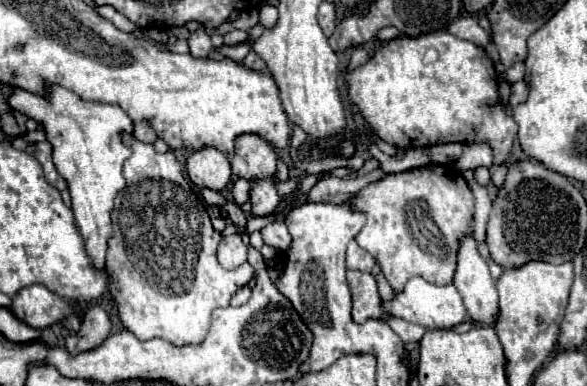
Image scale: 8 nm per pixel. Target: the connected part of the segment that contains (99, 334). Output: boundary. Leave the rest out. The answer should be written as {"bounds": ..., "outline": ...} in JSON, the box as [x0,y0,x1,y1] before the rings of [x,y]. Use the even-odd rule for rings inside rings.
{"bounds":[65,306,113,354],"outline":[[[91,306],[91,310],[87,310],[87,314],[83,316],[81,330],[77,334],[73,334],[73,336],[67,336],[65,346],[67,346],[67,350],[71,354],[97,348],[109,336],[111,326],[113,324],[111,324],[109,314],[101,306]]]}

